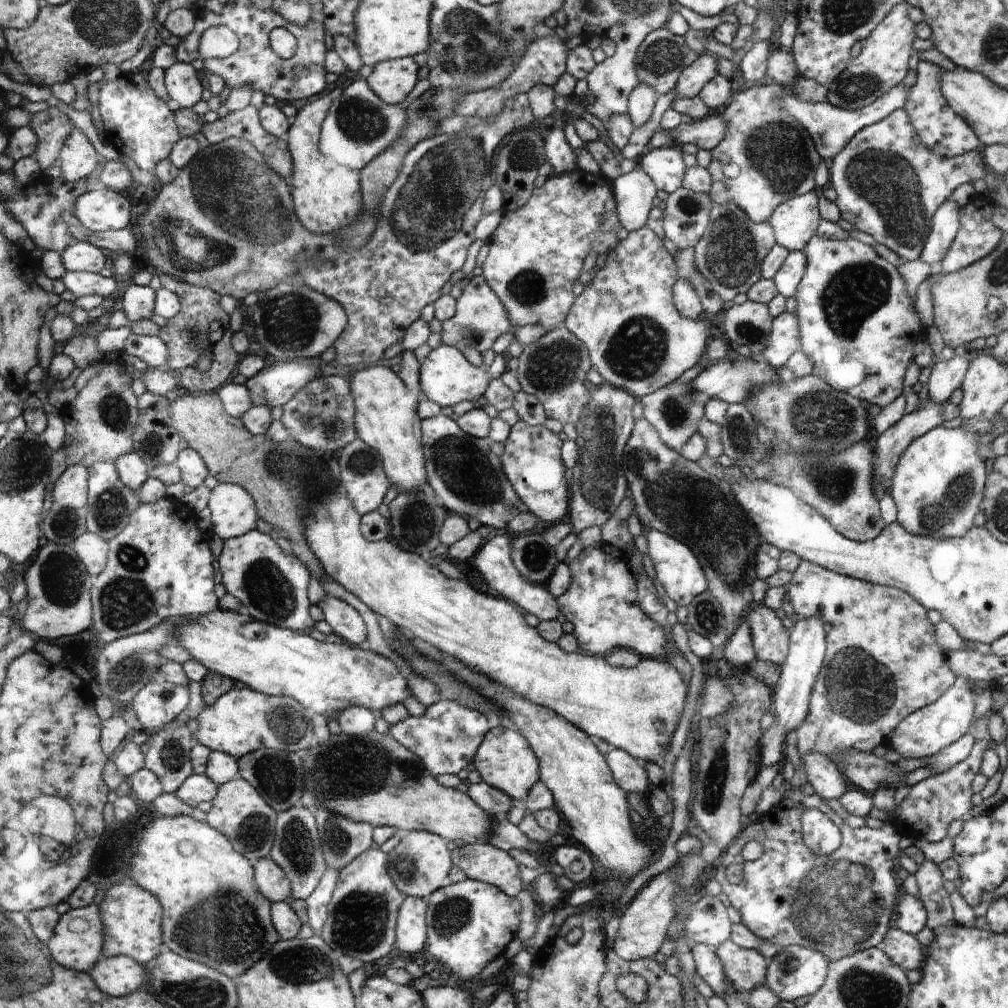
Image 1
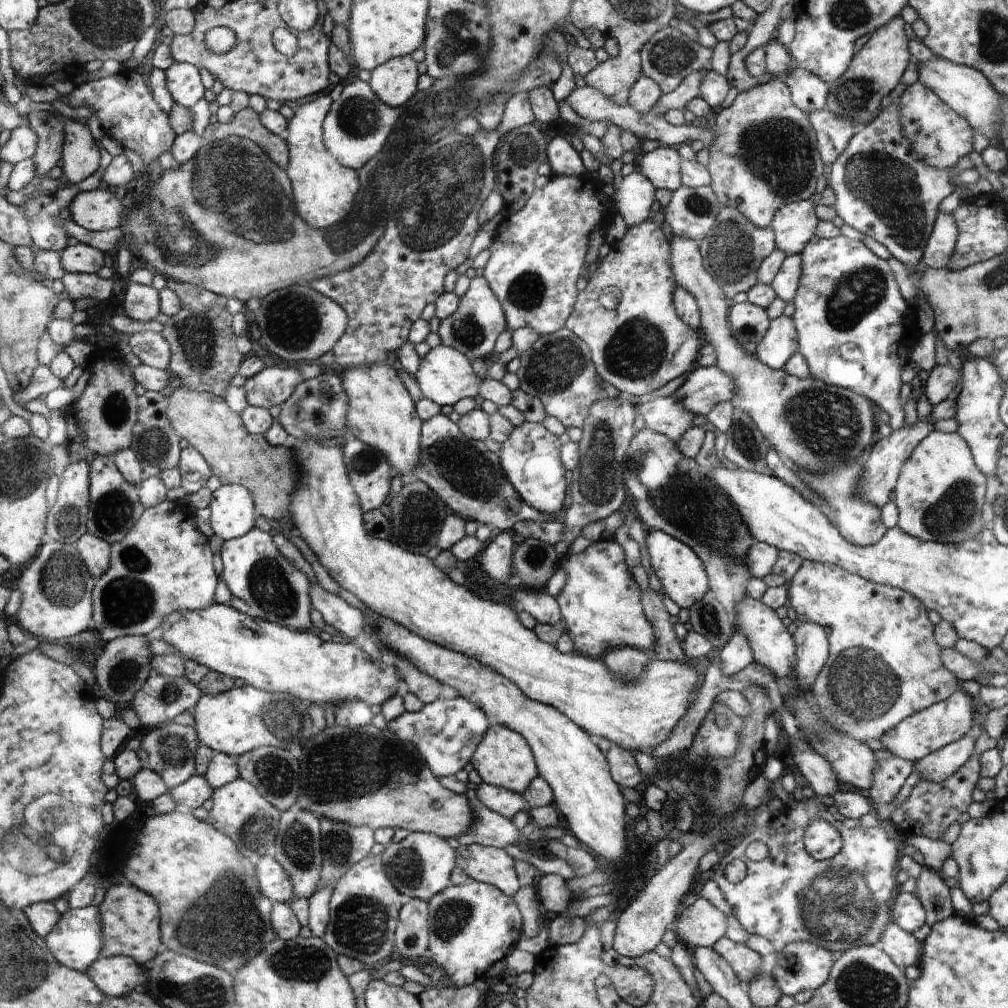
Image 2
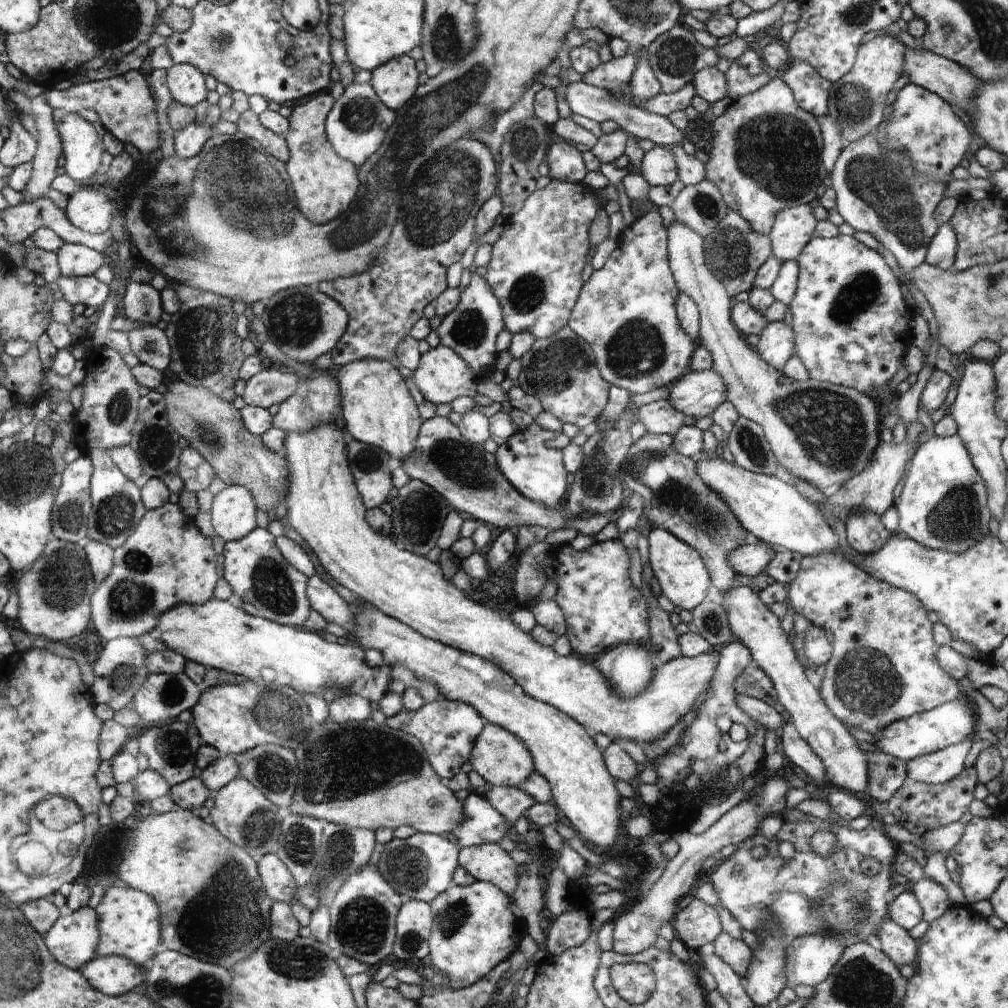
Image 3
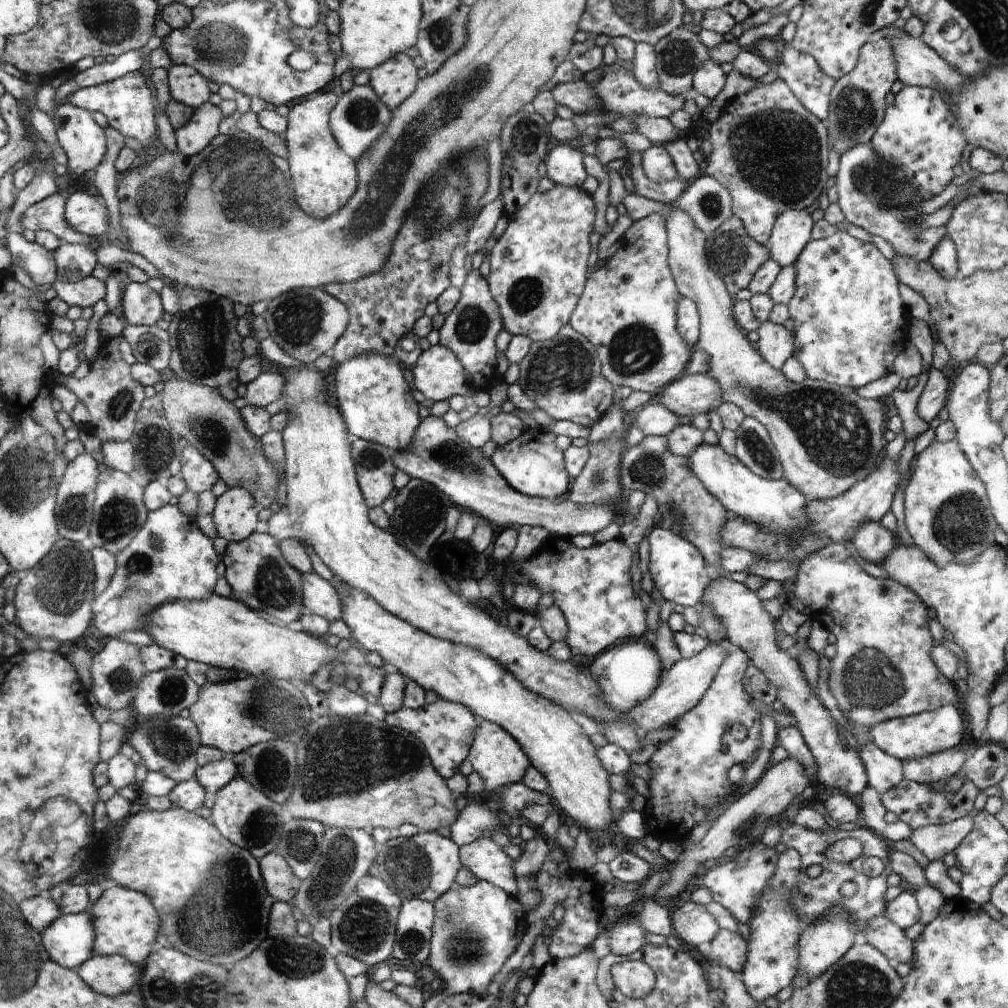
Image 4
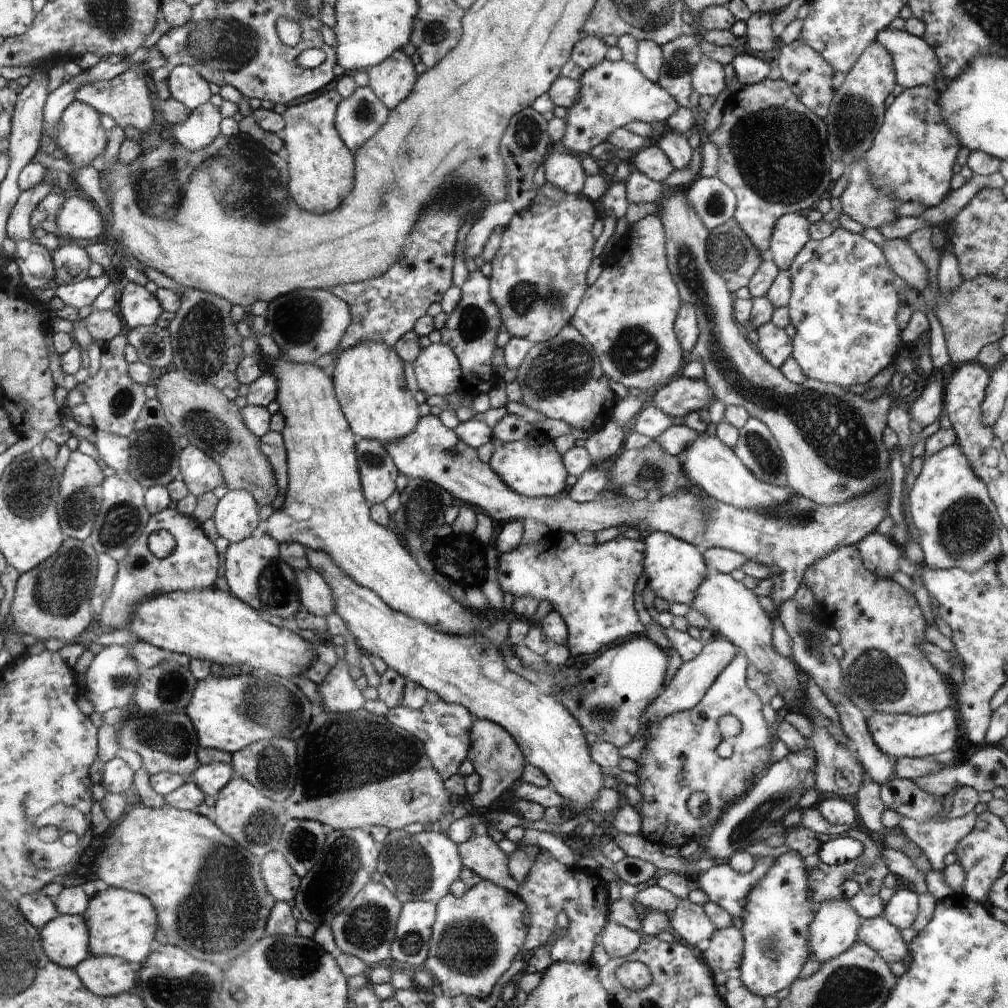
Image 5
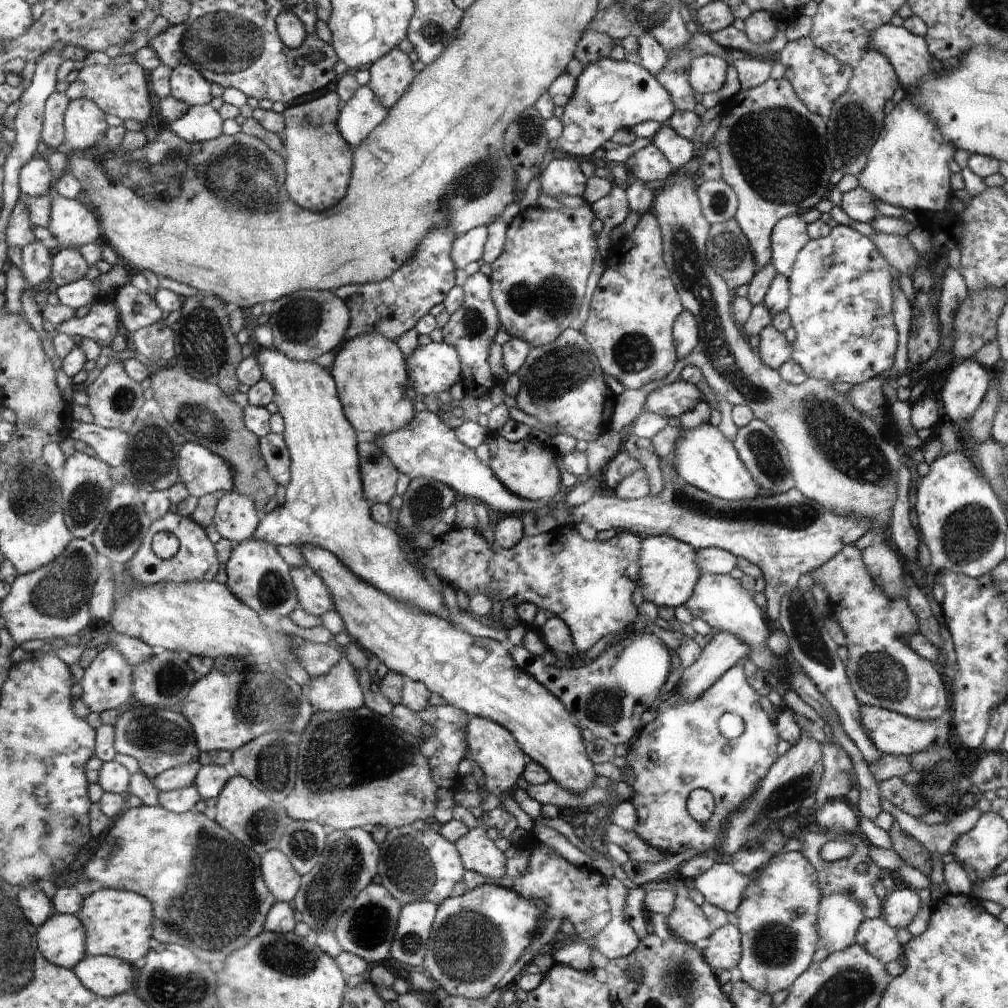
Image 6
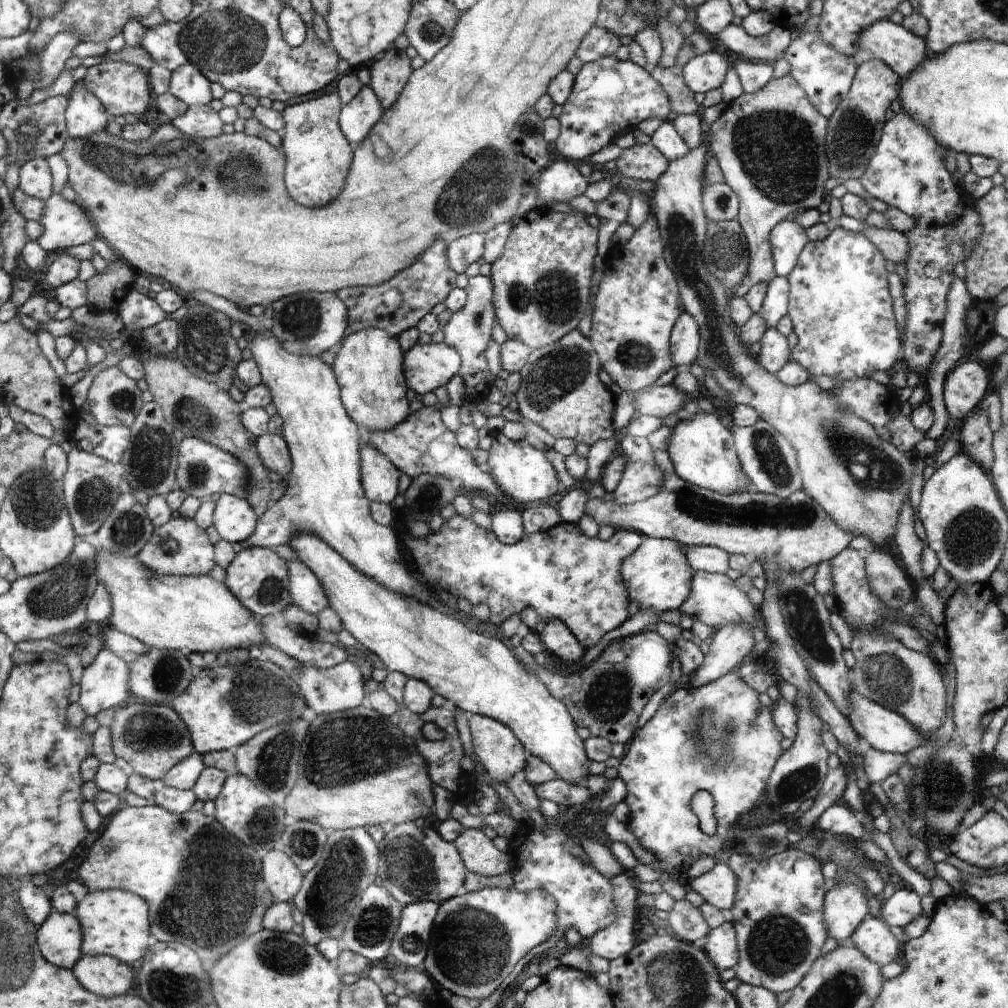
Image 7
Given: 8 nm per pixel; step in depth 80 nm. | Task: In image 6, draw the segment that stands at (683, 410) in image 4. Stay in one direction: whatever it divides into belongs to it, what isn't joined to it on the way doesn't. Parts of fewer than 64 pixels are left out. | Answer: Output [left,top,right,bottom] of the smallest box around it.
[643,379,704,418]

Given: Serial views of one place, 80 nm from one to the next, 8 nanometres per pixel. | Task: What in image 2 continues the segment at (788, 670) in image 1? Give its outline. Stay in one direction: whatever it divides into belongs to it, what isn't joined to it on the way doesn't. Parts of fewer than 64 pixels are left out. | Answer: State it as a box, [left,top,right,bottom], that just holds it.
[793,622,830,689]

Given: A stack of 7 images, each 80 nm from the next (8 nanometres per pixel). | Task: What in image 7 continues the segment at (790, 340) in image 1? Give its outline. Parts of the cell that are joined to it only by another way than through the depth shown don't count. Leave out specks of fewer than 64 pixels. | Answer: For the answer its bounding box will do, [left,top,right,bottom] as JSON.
[758,328,791,375]

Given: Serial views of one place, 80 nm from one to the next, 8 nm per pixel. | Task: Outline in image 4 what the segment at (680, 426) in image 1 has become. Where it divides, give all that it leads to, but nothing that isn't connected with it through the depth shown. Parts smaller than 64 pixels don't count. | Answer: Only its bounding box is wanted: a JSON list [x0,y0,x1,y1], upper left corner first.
[634,399,678,437]

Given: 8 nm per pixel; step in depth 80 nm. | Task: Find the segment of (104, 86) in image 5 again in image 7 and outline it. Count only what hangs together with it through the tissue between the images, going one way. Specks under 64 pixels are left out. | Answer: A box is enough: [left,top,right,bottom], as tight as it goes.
[84,61,152,117]

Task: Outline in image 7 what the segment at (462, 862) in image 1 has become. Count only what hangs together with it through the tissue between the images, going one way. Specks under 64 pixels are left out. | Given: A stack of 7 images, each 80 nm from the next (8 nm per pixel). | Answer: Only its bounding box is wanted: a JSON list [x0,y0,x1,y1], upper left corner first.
[453,829,512,877]

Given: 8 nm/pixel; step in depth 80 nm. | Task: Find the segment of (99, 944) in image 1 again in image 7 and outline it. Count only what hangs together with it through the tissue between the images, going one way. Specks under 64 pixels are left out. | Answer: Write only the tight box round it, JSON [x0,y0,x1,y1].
[39,911,84,971]

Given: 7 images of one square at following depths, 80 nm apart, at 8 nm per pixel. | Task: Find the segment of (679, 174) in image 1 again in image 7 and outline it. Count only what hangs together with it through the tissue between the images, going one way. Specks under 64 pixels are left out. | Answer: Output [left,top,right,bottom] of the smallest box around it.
[616,143,670,182]

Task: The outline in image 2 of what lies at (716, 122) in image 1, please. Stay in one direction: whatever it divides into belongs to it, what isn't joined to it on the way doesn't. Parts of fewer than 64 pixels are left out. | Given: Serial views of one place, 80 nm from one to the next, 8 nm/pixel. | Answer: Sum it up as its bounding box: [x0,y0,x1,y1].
[567,85,715,148]

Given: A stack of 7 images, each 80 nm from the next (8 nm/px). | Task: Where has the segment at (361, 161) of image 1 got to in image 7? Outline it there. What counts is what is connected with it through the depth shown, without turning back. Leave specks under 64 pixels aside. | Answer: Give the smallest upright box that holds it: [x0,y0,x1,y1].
[339,85,383,145]

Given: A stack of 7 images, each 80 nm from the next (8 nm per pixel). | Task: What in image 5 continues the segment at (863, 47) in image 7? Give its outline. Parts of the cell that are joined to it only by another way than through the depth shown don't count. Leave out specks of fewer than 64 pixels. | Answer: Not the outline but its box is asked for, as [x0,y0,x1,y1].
[876,28,941,88]

